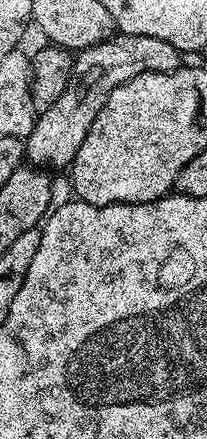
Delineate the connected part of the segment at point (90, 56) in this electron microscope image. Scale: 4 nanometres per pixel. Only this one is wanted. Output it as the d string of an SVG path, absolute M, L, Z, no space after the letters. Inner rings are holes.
M121 32L92 48L77 51L74 77L68 88L64 88L60 100L56 100L52 108L35 117L32 132L24 139L25 161L39 168L69 167L76 152L80 152L80 144L84 144L84 136L88 136L88 128L92 128L92 120L96 120L100 108L104 108L104 100L108 100L120 84L141 74L177 70L182 64L180 58L181 51L164 40L156 40L156 36L132 36Z

